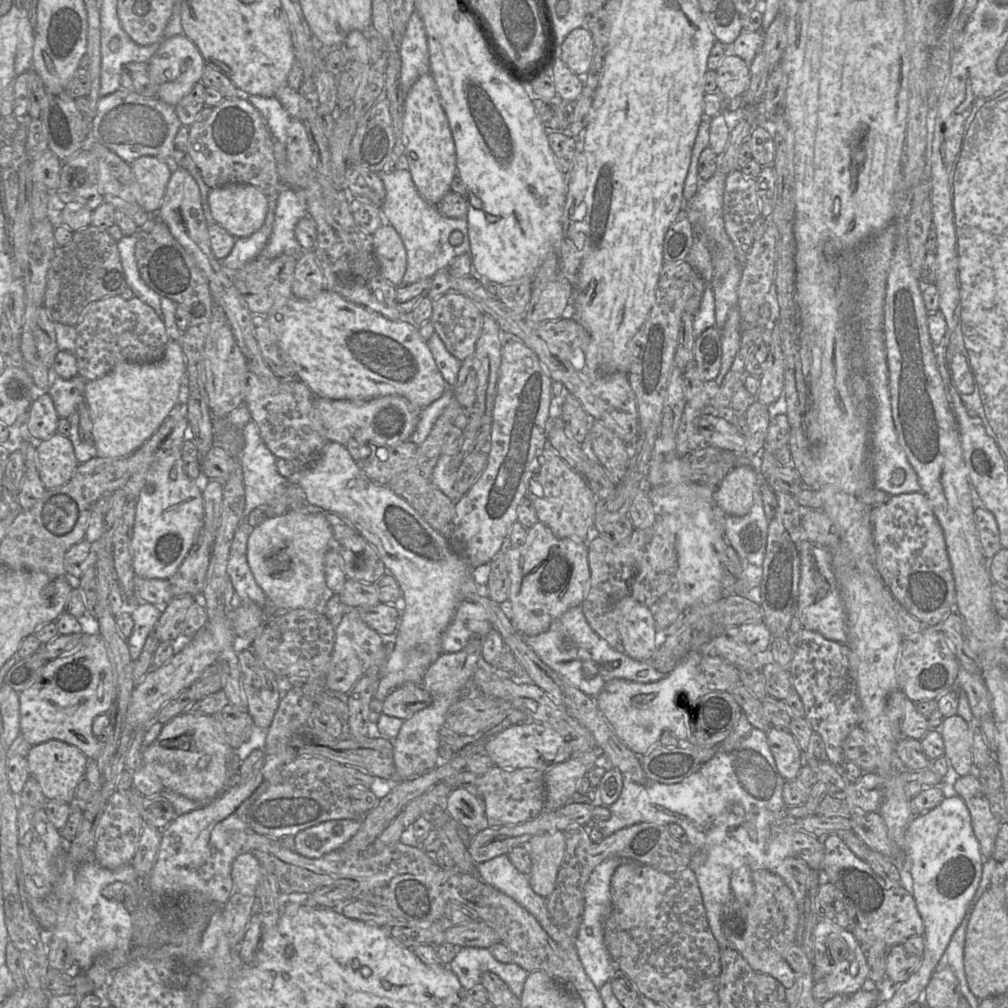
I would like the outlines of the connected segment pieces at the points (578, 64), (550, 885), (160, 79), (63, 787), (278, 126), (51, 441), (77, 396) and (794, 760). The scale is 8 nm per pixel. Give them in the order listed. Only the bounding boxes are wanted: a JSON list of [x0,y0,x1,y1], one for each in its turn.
[[560,27,596,75],[526,831,565,898],[148,34,206,107],[26,740,89,803],[244,95,292,144],[36,432,79,489],[48,374,86,418],[766,727,804,781]]

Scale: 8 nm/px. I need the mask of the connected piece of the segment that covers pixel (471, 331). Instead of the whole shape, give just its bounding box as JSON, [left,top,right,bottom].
[430,292,483,362]

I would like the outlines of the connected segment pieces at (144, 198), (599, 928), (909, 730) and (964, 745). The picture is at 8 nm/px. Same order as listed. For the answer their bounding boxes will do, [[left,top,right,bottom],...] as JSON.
[[130,156,173,214],[575,856,631,989],[886,689,929,740],[940,715,974,776]]

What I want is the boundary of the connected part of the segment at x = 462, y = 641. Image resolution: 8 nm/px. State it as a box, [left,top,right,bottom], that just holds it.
[442,599,493,652]

